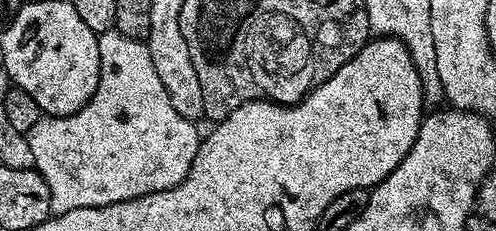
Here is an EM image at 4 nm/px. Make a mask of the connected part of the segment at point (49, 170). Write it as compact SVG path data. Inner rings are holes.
M112 28L99 35L99 53L103 55L103 71L99 77L99 87L95 95L85 104L85 108L81 108L75 114L61 116L60 118L54 116L41 117L37 120L37 124L33 124L30 134L27 135L29 148L33 148L34 169L39 171L40 176L45 180L45 184L49 184L52 215L64 214L73 208L117 204L173 188L185 180L185 176L197 156L197 148L201 141L201 130L200 134L198 130L200 127L196 123L190 122L185 116L181 116L181 112L177 112L177 108L173 108L173 104L169 100L169 92L165 92L165 84L161 84L161 76L157 76L157 68L153 68L153 56L149 56L146 41L130 38L122 34L118 28Z

